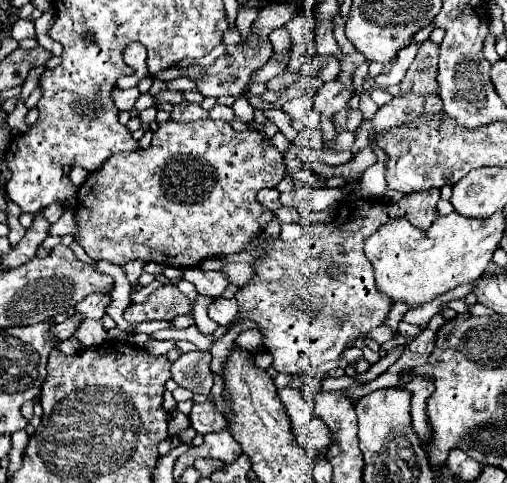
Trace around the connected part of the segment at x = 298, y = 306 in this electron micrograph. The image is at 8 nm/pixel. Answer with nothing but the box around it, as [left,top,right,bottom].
[216,188,440,374]

